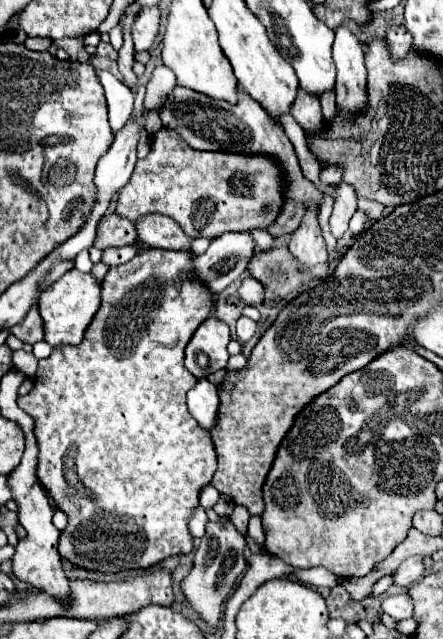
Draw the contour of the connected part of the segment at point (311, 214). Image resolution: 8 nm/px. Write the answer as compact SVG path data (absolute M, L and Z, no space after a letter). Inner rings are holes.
M310 205L310 209L306 209L306 217L302 219L302 225L290 235L288 249L304 265L328 263L326 243L324 243L320 225L318 225L318 207L316 205Z

